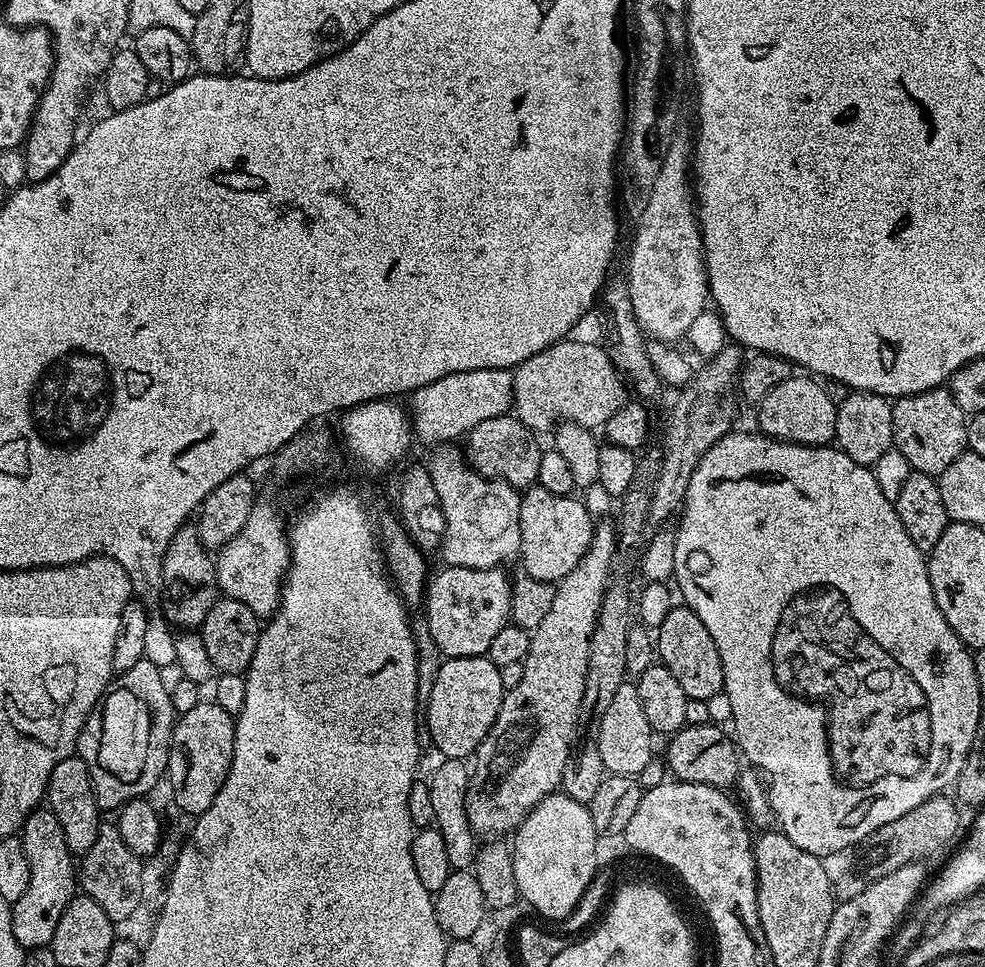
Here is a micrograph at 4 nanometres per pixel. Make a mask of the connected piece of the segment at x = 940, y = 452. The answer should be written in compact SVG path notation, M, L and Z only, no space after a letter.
M947 387L931 388L918 394L899 397L892 406L892 442L894 448L900 451L912 472L921 472L933 478L938 478L968 448L968 420L966 414L954 402L952 393Z

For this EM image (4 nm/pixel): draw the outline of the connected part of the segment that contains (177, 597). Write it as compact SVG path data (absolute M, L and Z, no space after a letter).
M195 523L183 524L174 534L162 558L162 594L160 608L165 619L176 630L196 630L204 623L206 614L216 605L216 566L209 549L205 548L200 529Z

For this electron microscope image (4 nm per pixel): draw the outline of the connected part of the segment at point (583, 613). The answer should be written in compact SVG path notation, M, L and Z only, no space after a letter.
M600 522L593 527L592 541L586 554L582 554L582 562L578 562L578 566L574 566L574 570L570 570L570 574L555 585L556 593L550 611L536 628L531 629L532 641L524 659L522 678L518 686L505 691L494 726L490 726L486 738L482 738L476 747L470 764L465 804L466 817L477 837L504 838L507 832L508 835L515 833L526 814L530 814L542 798L560 788L562 774L574 755L572 743L576 740L576 727L580 724L580 707L586 704L584 687L590 662L590 638L594 634L604 592L610 583L608 575L612 572L612 559L615 561L618 556L617 525L604 523L608 522Z

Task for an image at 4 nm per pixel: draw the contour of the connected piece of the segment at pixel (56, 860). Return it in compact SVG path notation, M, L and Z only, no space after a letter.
M41 806L32 811L24 820L24 827L18 833L22 846L26 850L26 862L30 862L30 882L26 886L26 894L18 898L12 906L12 929L14 938L25 950L46 948L54 938L54 929L58 926L58 918L62 918L62 910L71 902L78 892L78 868L73 862L74 854L66 846L66 834L62 834L62 826L58 818L54 818L52 809Z

